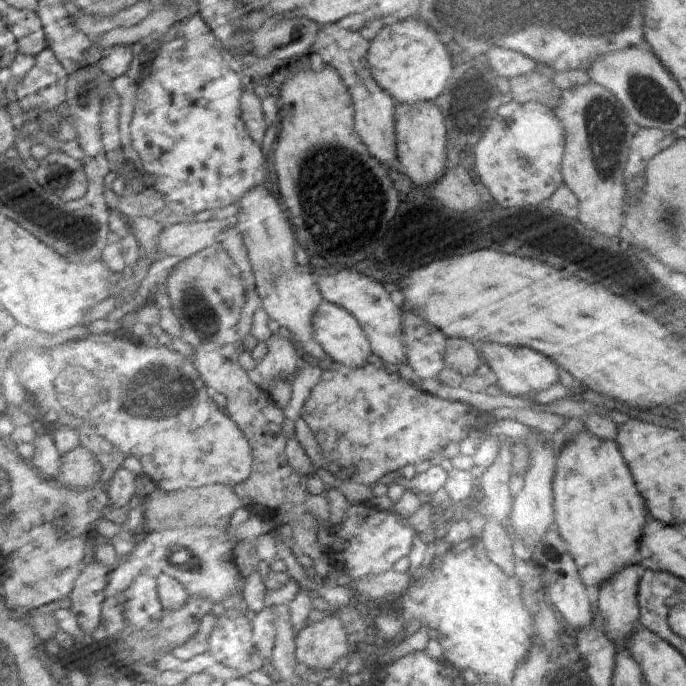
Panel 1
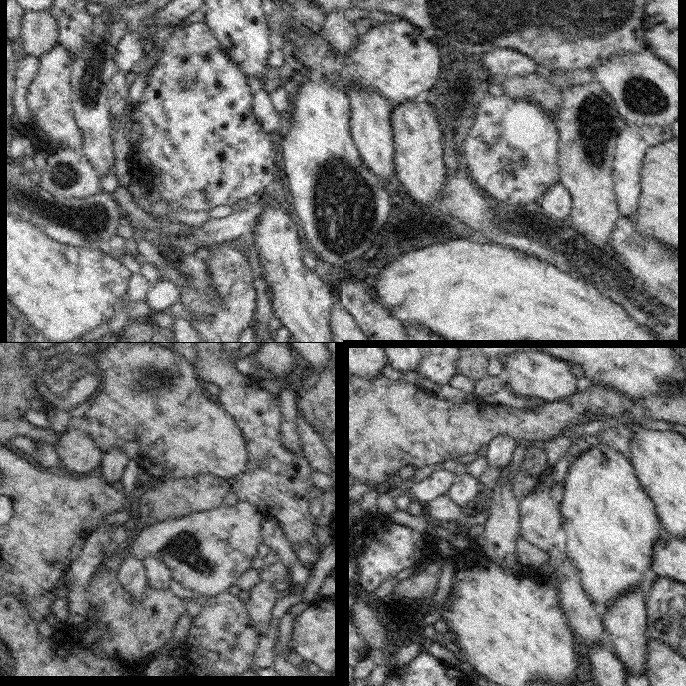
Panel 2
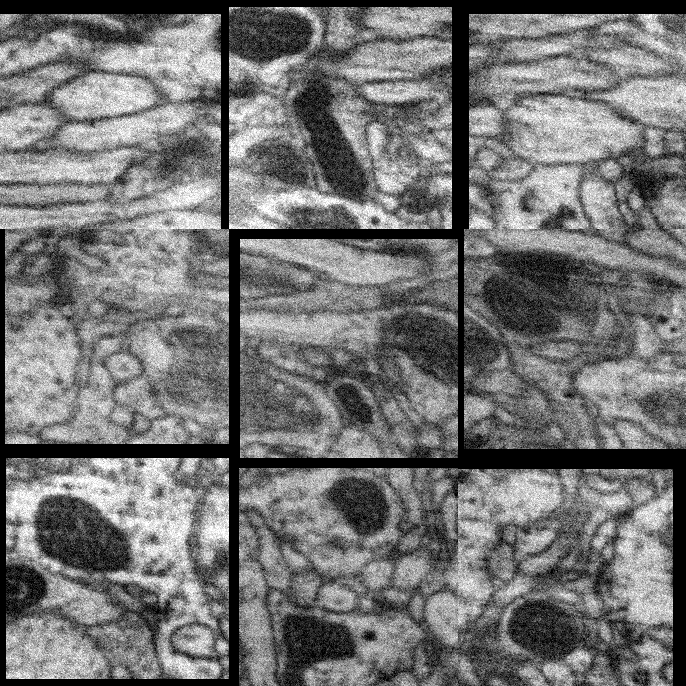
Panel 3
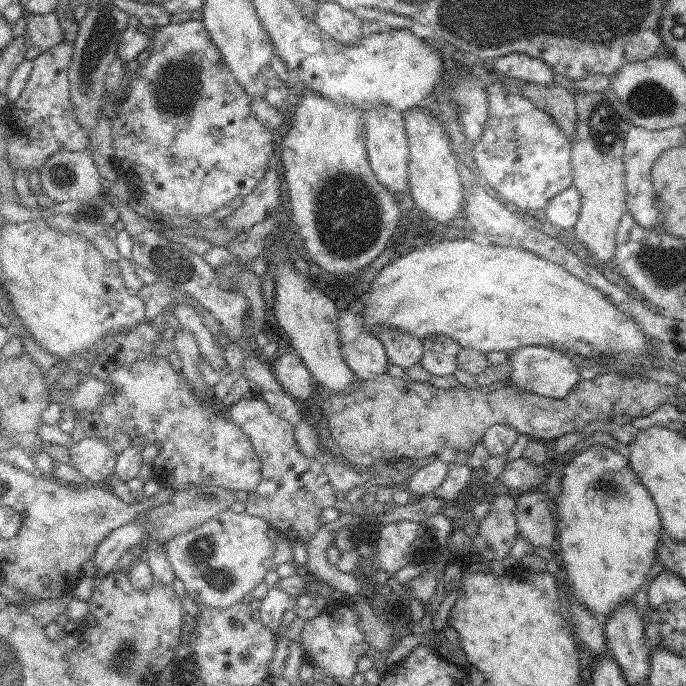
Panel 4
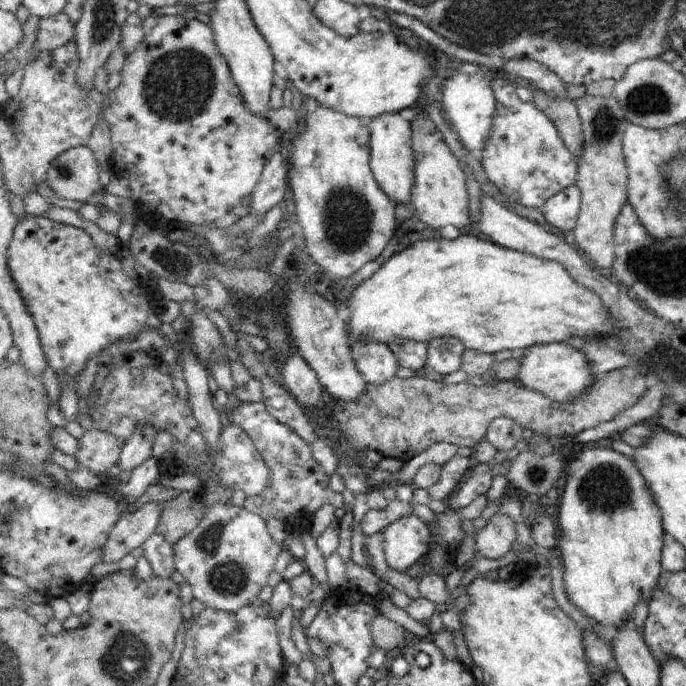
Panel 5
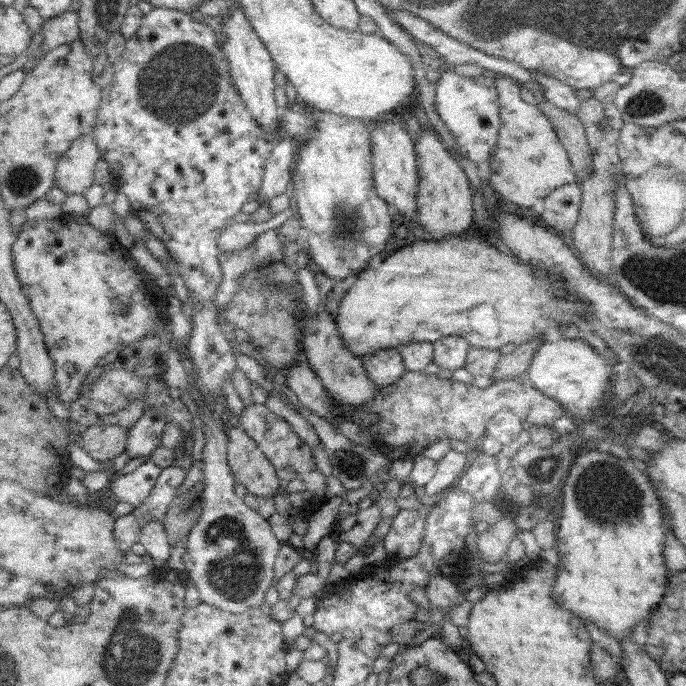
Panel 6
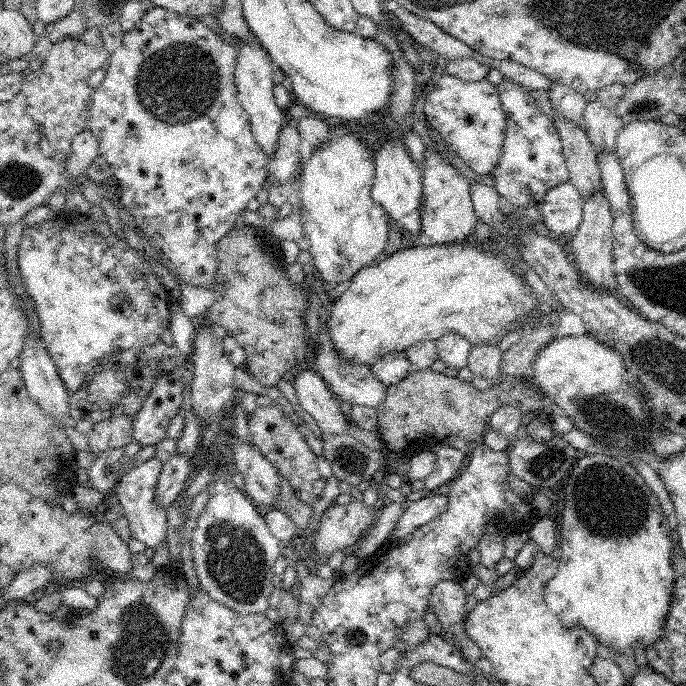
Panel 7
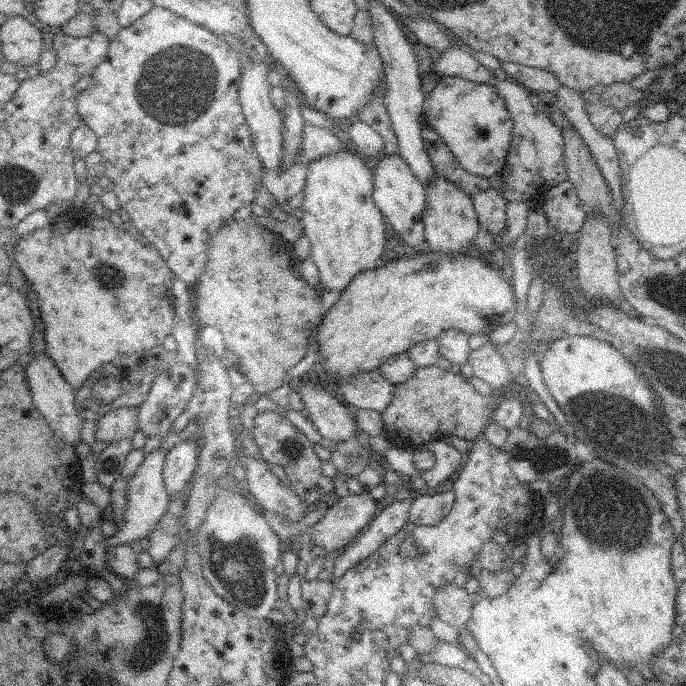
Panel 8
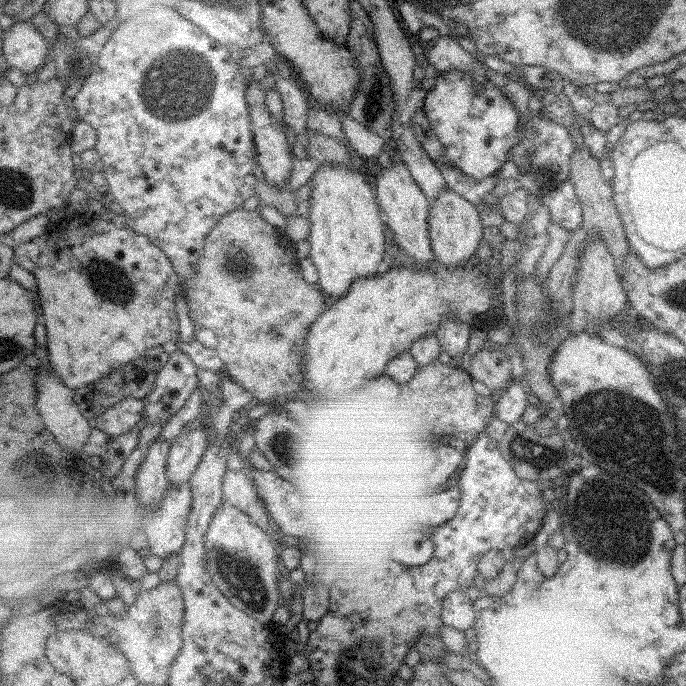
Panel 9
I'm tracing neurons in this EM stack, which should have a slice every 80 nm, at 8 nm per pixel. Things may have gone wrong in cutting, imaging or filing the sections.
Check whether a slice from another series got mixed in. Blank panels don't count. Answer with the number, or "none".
3

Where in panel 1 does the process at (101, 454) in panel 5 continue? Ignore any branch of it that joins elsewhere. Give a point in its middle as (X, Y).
(79, 469)

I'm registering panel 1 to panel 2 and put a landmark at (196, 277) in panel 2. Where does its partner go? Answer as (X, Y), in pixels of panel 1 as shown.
(190, 278)

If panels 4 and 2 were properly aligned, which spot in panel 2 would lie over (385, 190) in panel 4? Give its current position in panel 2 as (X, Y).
(376, 186)

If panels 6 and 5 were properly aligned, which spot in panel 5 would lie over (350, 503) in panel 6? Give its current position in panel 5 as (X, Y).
(350, 503)

